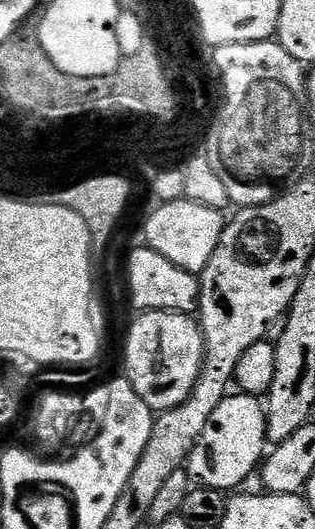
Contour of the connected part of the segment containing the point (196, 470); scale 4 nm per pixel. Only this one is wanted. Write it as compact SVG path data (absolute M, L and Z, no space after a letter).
M237 391L225 397L219 407L215 407L207 427L203 427L203 435L199 435L197 446L191 451L187 472L198 486L233 491L241 487L236 485L243 484L252 473L254 476L258 472L266 453L265 407L262 398Z

